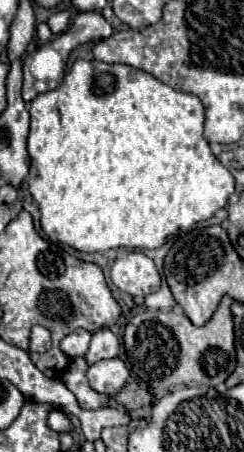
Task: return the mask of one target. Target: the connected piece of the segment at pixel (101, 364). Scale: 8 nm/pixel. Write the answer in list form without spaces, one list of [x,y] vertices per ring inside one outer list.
[[[111,358],[111,360],[99,360],[93,366],[89,366],[87,370],[87,380],[89,386],[99,392],[99,394],[107,394],[113,396],[117,394],[125,382],[127,382],[127,366],[123,364],[123,360],[119,358]]]

